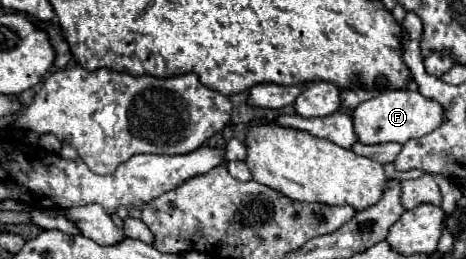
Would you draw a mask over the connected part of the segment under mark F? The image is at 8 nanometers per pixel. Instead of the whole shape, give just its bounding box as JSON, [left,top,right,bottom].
[351,90,443,144]

